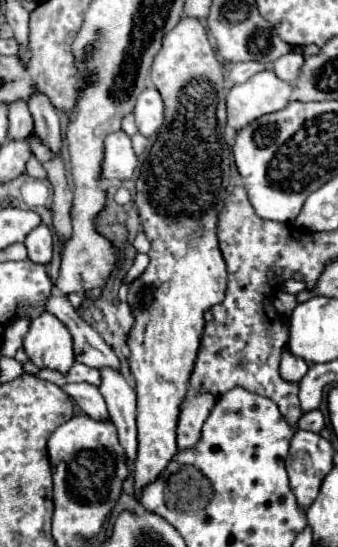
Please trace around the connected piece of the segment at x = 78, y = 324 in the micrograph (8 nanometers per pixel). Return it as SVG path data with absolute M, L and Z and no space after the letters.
M51 296L47 302L47 312L57 316L71 332L73 336L73 348L75 348L75 360L81 364L87 364L91 368L113 368L119 370L119 358L115 352L105 344L101 334L93 330L67 302L65 296Z

